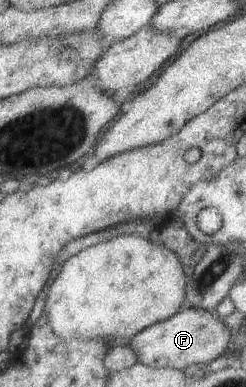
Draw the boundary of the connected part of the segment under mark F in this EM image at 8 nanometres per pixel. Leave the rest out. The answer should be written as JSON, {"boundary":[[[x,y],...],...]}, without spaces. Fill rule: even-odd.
{"boundary":[[[181,308],[168,319],[140,330],[124,343],[130,346],[142,365],[183,370],[189,365],[206,364],[217,356],[223,356],[227,342],[229,330],[216,316],[201,309]]]}

